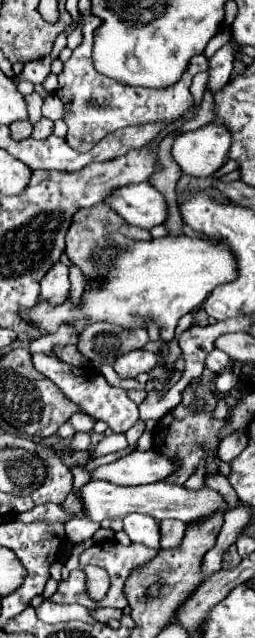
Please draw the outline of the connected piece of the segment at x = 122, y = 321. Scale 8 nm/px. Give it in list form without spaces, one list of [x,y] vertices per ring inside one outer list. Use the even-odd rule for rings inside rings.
[[[115,233],[111,239],[117,241],[119,255],[101,289],[87,285],[79,307],[73,307],[71,301],[65,301],[59,307],[37,303],[31,311],[25,313],[31,317],[31,323],[37,331],[55,333],[63,323],[71,323],[83,331],[85,327],[99,321],[121,327],[137,327],[155,321],[161,325],[161,339],[169,343],[173,341],[175,327],[183,315],[199,307],[215,287],[227,281],[231,283],[239,275],[239,267],[231,249],[227,257],[221,245],[211,243],[211,239],[205,237],[167,235],[153,241],[131,241]]]

